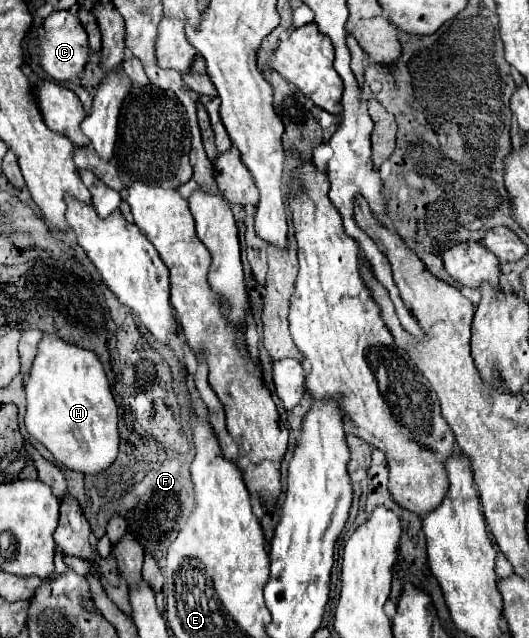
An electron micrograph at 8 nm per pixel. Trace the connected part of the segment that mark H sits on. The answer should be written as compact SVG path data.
M44 334L28 374L26 402L28 434L42 442L62 466L82 474L98 474L116 460L118 406L94 352L68 344L56 334Z

